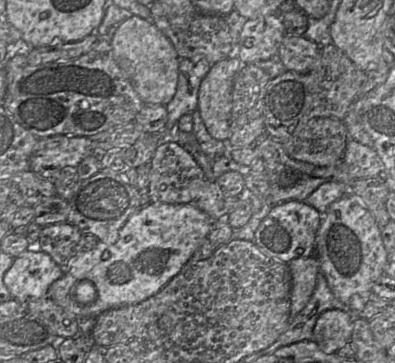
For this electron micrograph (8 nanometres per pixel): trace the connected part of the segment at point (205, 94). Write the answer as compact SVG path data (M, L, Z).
M238 57L220 60L200 84L197 111L209 134L217 140L227 142L230 137L233 82L242 65Z

